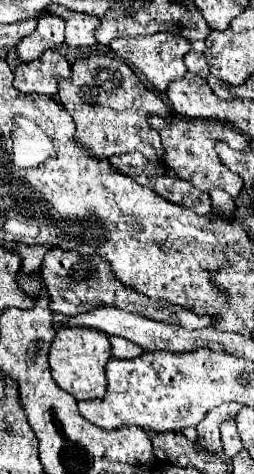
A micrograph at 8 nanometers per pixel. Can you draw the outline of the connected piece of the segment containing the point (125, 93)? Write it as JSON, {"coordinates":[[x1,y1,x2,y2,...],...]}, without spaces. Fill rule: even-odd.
{"coordinates":[[89,55,71,65,71,79,59,81,59,101,75,121,75,141,89,149,93,157,103,159,121,153,139,151,151,161,163,159,165,151,159,133,149,125,149,117,157,115,171,121,169,105,151,89,147,89,133,69,119,57]]}

